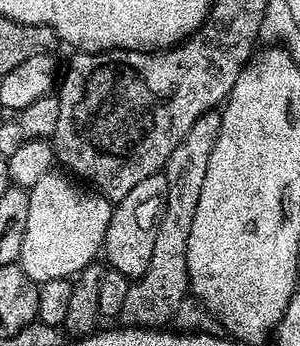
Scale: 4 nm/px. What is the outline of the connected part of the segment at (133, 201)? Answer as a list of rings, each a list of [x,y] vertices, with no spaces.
[[[158,173],[151,177],[143,177],[143,181],[139,181],[139,185],[131,189],[131,193],[127,193],[127,197],[116,200],[105,234],[103,259],[112,270],[123,273],[130,281],[140,279],[151,265],[151,253],[155,249],[155,233],[165,208],[166,197],[167,181],[164,174]]]

